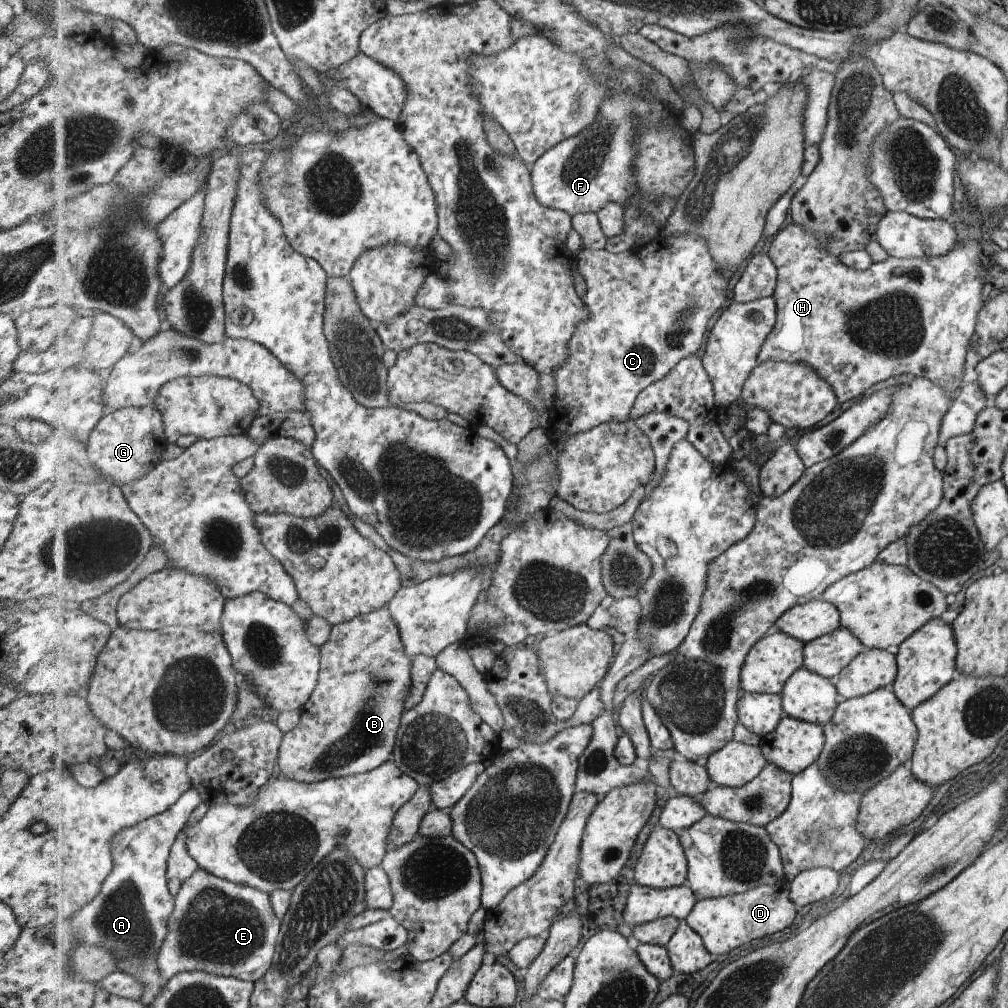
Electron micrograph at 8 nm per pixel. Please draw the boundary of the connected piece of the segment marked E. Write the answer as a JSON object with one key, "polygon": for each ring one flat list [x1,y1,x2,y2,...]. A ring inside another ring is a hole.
{"polygon":[[199,867,182,884,175,900,176,907,168,922,170,931,159,951,158,961,163,979,170,981,183,971,201,971,256,983,273,966,282,919,275,912,270,893,248,884,237,884,219,878]]}

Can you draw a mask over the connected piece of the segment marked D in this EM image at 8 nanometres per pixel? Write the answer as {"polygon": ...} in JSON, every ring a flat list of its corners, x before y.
{"polygon":[[785,878,781,882,758,886,746,893,698,901,686,921,702,936,711,954,725,956,747,942,789,928,795,922,795,918,797,906,791,900,791,883]]}

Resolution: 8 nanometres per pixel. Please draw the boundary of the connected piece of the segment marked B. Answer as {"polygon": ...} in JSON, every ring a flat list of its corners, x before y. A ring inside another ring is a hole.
{"polygon":[[388,607,332,626,330,639,322,646,318,687,301,709,299,726,285,733,277,760,277,773,291,780,313,784,371,772,391,760,405,714,405,698,411,686,411,663,412,657,405,652,399,627]]}

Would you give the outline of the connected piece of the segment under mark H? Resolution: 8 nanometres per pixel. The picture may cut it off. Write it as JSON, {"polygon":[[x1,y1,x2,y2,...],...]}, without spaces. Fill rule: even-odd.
{"polygon":[[963,196,961,212,957,214,961,218,968,235,964,238,959,237,957,247,950,250,947,254,938,257,925,257,923,259,900,259,899,257,889,256,886,261,873,263,867,270,860,271,855,268,849,268,839,256,834,255,827,247,810,230,807,230,802,224,789,223,785,228,775,235,768,248,767,254,774,260,775,266,778,268,778,286,774,297,778,304,778,319,774,331,767,337,763,343,759,360,761,363,769,361,787,361,790,363,801,363,809,365,818,371,827,384,830,384,837,393,838,402,847,402,853,398,864,396,869,391,876,389,879,384,897,376,897,374,913,374,915,377,925,377,951,394,953,400,959,386,961,386,961,378,963,378,963,370,965,367,965,354,974,334,978,312,983,307,984,299,981,297,983,278,985,275,986,263,985,257,981,253,979,246,980,237,984,236,984,230,979,228,979,214,975,211,970,203,966,202]]}

